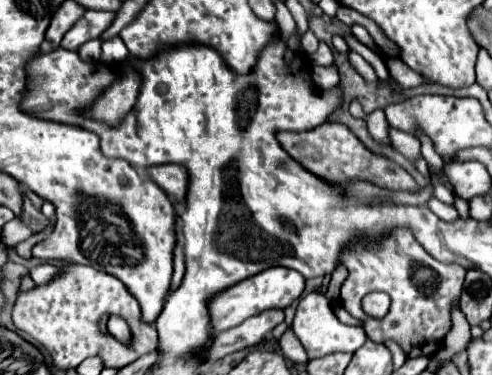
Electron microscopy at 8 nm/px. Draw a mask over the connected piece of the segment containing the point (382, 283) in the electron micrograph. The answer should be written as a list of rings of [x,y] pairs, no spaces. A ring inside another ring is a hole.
[[[395,229],[391,231],[383,243],[369,243],[369,245],[355,245],[353,251],[345,251],[341,257],[341,263],[347,267],[349,277],[341,287],[341,305],[359,321],[363,321],[363,329],[371,341],[385,343],[395,341],[403,353],[409,359],[417,357],[431,357],[435,351],[439,351],[439,343],[445,339],[445,335],[451,331],[451,309],[453,303],[461,297],[463,277],[465,269],[459,265],[443,265],[429,257],[423,247],[413,239],[409,229]],[[371,291],[383,291],[391,297],[389,313],[383,319],[371,319],[361,311],[361,297]]]

